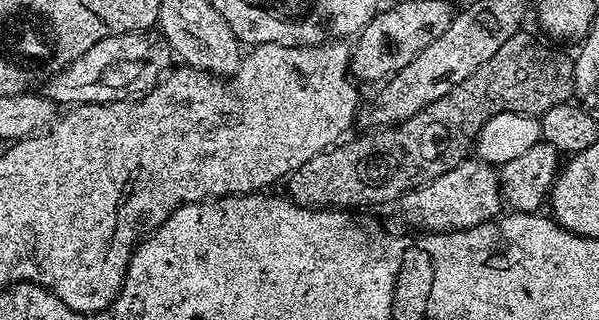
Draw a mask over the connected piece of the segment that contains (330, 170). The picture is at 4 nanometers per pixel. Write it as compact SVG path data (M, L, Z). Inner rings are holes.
M525 34L511 36L499 48L499 53L491 57L491 61L483 61L483 65L479 65L479 69L475 69L467 81L455 85L451 93L439 97L439 101L427 105L415 113L415 117L392 127L374 130L373 136L361 133L365 135L358 139L346 138L340 145L311 157L304 167L288 176L288 198L301 207L310 206L314 209L369 209L372 203L389 203L397 198L400 200L406 193L435 181L435 177L443 177L443 173L455 169L455 165L470 158L477 134L483 125L487 125L487 121L491 121L491 117L495 117L495 113L523 113L540 117L547 113L547 109L555 109L555 105L570 102L575 95L573 59L544 47L535 36Z

